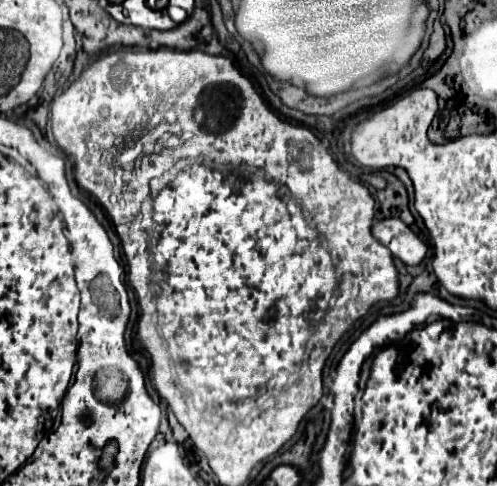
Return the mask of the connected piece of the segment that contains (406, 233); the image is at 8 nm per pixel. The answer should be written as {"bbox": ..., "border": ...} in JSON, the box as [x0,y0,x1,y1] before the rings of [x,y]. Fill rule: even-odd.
{"bbox":[373,218,427,266],"border":[[[385,218],[373,224],[373,236],[391,250],[393,256],[403,260],[409,266],[419,264],[425,254],[427,246],[417,238],[417,234],[399,218]]]}

